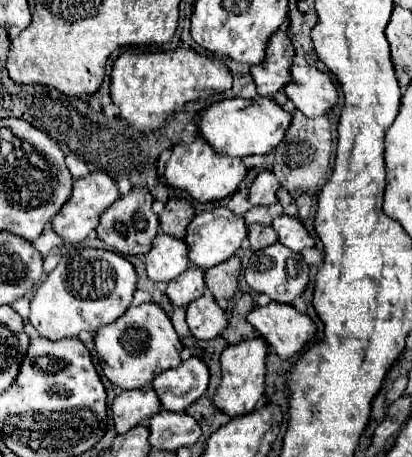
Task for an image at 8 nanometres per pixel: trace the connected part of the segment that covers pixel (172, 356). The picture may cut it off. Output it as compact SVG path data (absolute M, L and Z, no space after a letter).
M156 302L142 306L130 306L116 322L102 326L94 338L98 356L106 362L104 374L108 380L124 390L142 388L154 380L160 372L180 366L182 340L178 338L170 316Z

